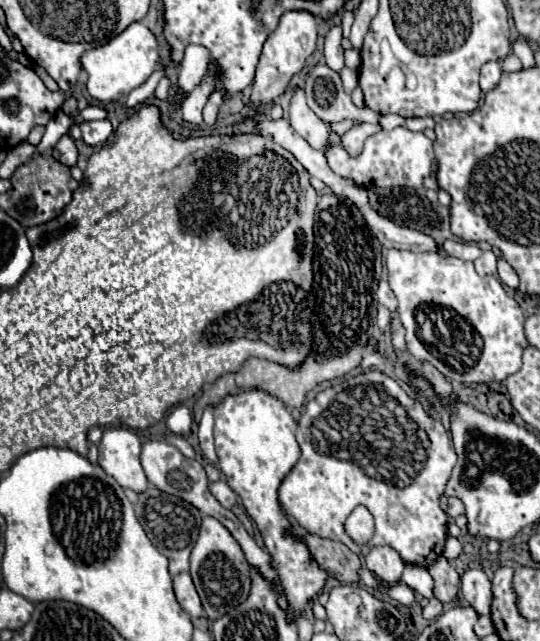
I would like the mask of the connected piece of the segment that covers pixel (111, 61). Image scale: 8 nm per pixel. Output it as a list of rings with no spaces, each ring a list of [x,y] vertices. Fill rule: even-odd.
[[[134,22],[130,24],[122,34],[112,38],[108,44],[98,46],[94,50],[88,50],[82,58],[82,66],[88,72],[88,82],[86,88],[92,98],[100,102],[116,102],[124,100],[126,94],[140,84],[148,80],[148,76],[154,72],[158,64],[158,42],[156,36],[142,24]]]

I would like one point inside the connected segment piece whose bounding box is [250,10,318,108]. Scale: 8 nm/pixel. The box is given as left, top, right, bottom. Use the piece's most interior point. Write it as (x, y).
(285, 51)

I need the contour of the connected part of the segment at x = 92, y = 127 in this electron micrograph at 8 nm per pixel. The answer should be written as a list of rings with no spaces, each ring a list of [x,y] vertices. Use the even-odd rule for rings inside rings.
[[[108,118],[104,120],[96,120],[96,122],[84,122],[80,124],[82,130],[82,140],[90,146],[98,146],[102,142],[108,140],[108,136],[112,134],[112,124]]]

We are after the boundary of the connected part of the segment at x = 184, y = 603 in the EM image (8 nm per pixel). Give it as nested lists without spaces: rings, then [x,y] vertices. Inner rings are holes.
[[[180,572],[180,574],[174,576],[174,594],[176,594],[178,604],[180,604],[192,618],[200,618],[200,616],[202,616],[200,596],[196,594],[196,588],[188,572]]]

